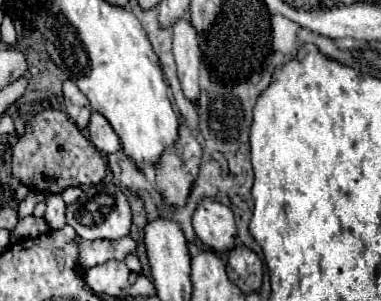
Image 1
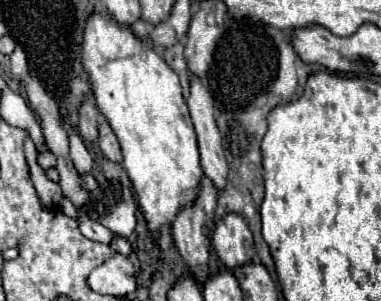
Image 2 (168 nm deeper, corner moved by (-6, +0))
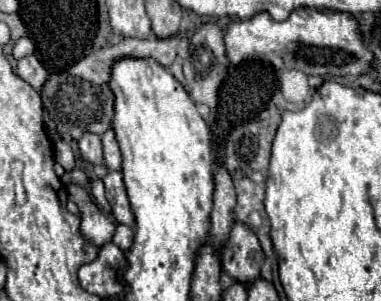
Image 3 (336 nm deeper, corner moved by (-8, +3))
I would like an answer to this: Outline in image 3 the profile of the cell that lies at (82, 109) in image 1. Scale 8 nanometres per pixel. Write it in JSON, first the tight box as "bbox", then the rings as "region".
{"bbox":[78,132,104,164],"region":[[[84,132],[82,138],[78,140],[78,146],[80,146],[80,154],[82,154],[84,160],[88,160],[92,164],[104,164],[102,142],[100,142],[100,136],[98,134]]]}

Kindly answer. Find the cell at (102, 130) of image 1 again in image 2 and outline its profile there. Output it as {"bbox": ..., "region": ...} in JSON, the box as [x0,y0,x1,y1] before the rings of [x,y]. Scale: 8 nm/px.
{"bbox":[98,123,122,163],"region":[[[102,123],[100,125],[100,139],[98,139],[98,145],[104,153],[104,157],[108,161],[114,161],[114,163],[122,163],[122,151],[120,151],[120,145],[118,145],[118,139],[112,131],[112,127],[108,123]]]}

